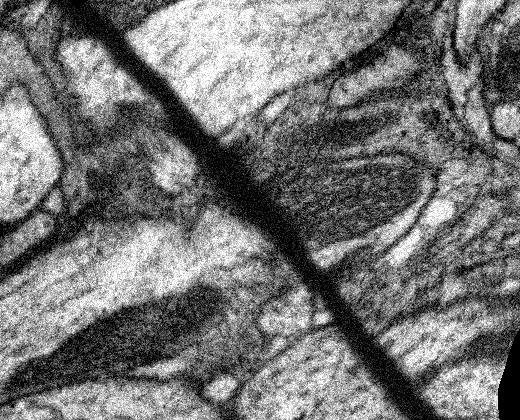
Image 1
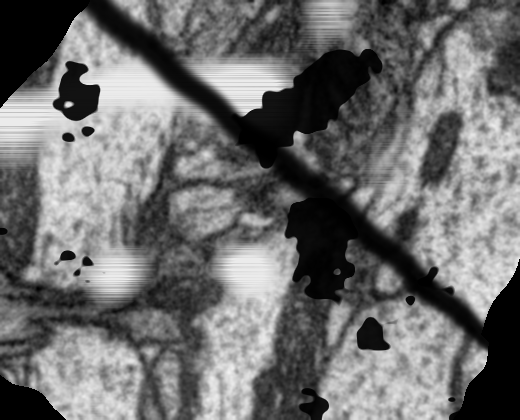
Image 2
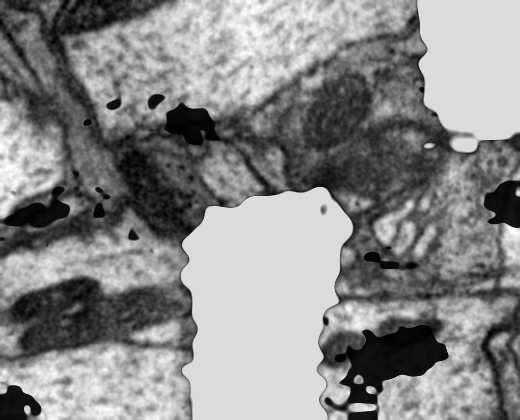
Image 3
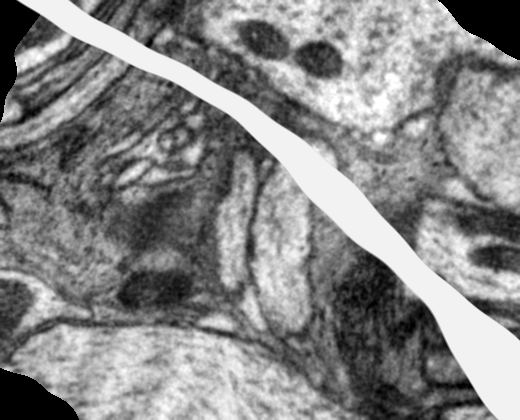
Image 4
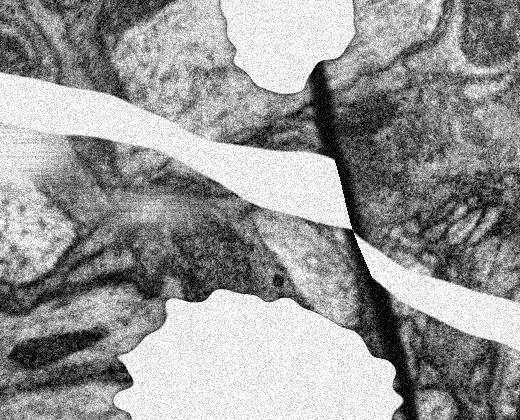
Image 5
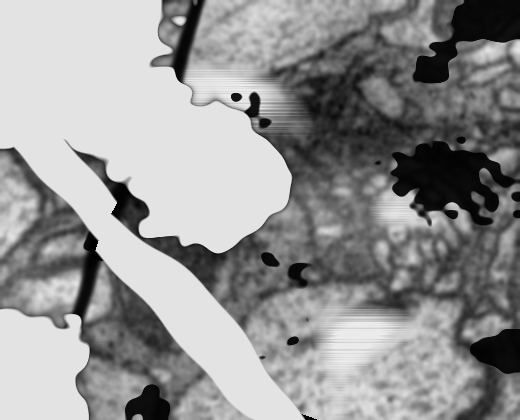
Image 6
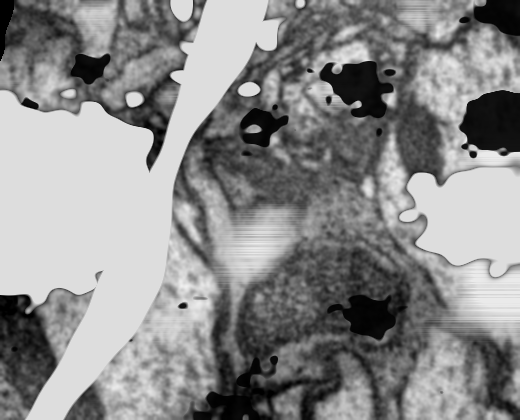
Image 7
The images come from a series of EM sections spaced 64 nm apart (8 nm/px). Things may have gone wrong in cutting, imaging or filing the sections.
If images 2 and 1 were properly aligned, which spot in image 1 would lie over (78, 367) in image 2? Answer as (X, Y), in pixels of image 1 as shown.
(2, 155)

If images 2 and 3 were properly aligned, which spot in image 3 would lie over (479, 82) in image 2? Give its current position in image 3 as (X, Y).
(491, 331)

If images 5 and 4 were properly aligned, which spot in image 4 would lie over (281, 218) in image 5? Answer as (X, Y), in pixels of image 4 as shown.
(276, 293)

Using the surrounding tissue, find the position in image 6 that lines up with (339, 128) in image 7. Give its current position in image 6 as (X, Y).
(363, 239)

